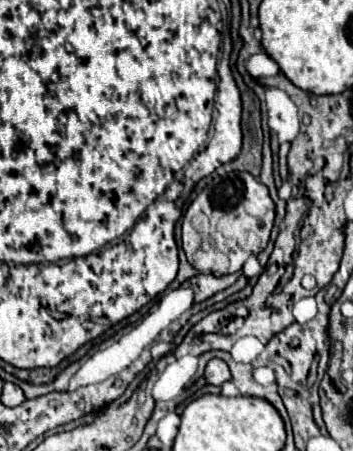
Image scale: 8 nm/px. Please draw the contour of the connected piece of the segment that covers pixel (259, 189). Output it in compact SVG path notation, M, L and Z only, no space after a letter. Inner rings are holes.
M237 173L231 177L219 177L213 175L213 179L205 185L205 189L195 197L195 201L189 205L185 217L183 217L183 251L187 255L187 261L201 273L211 273L215 277L223 277L229 273L241 271L243 263L259 255L267 243L269 243L269 233L275 221L275 203L269 197L269 189L257 181L251 173Z

